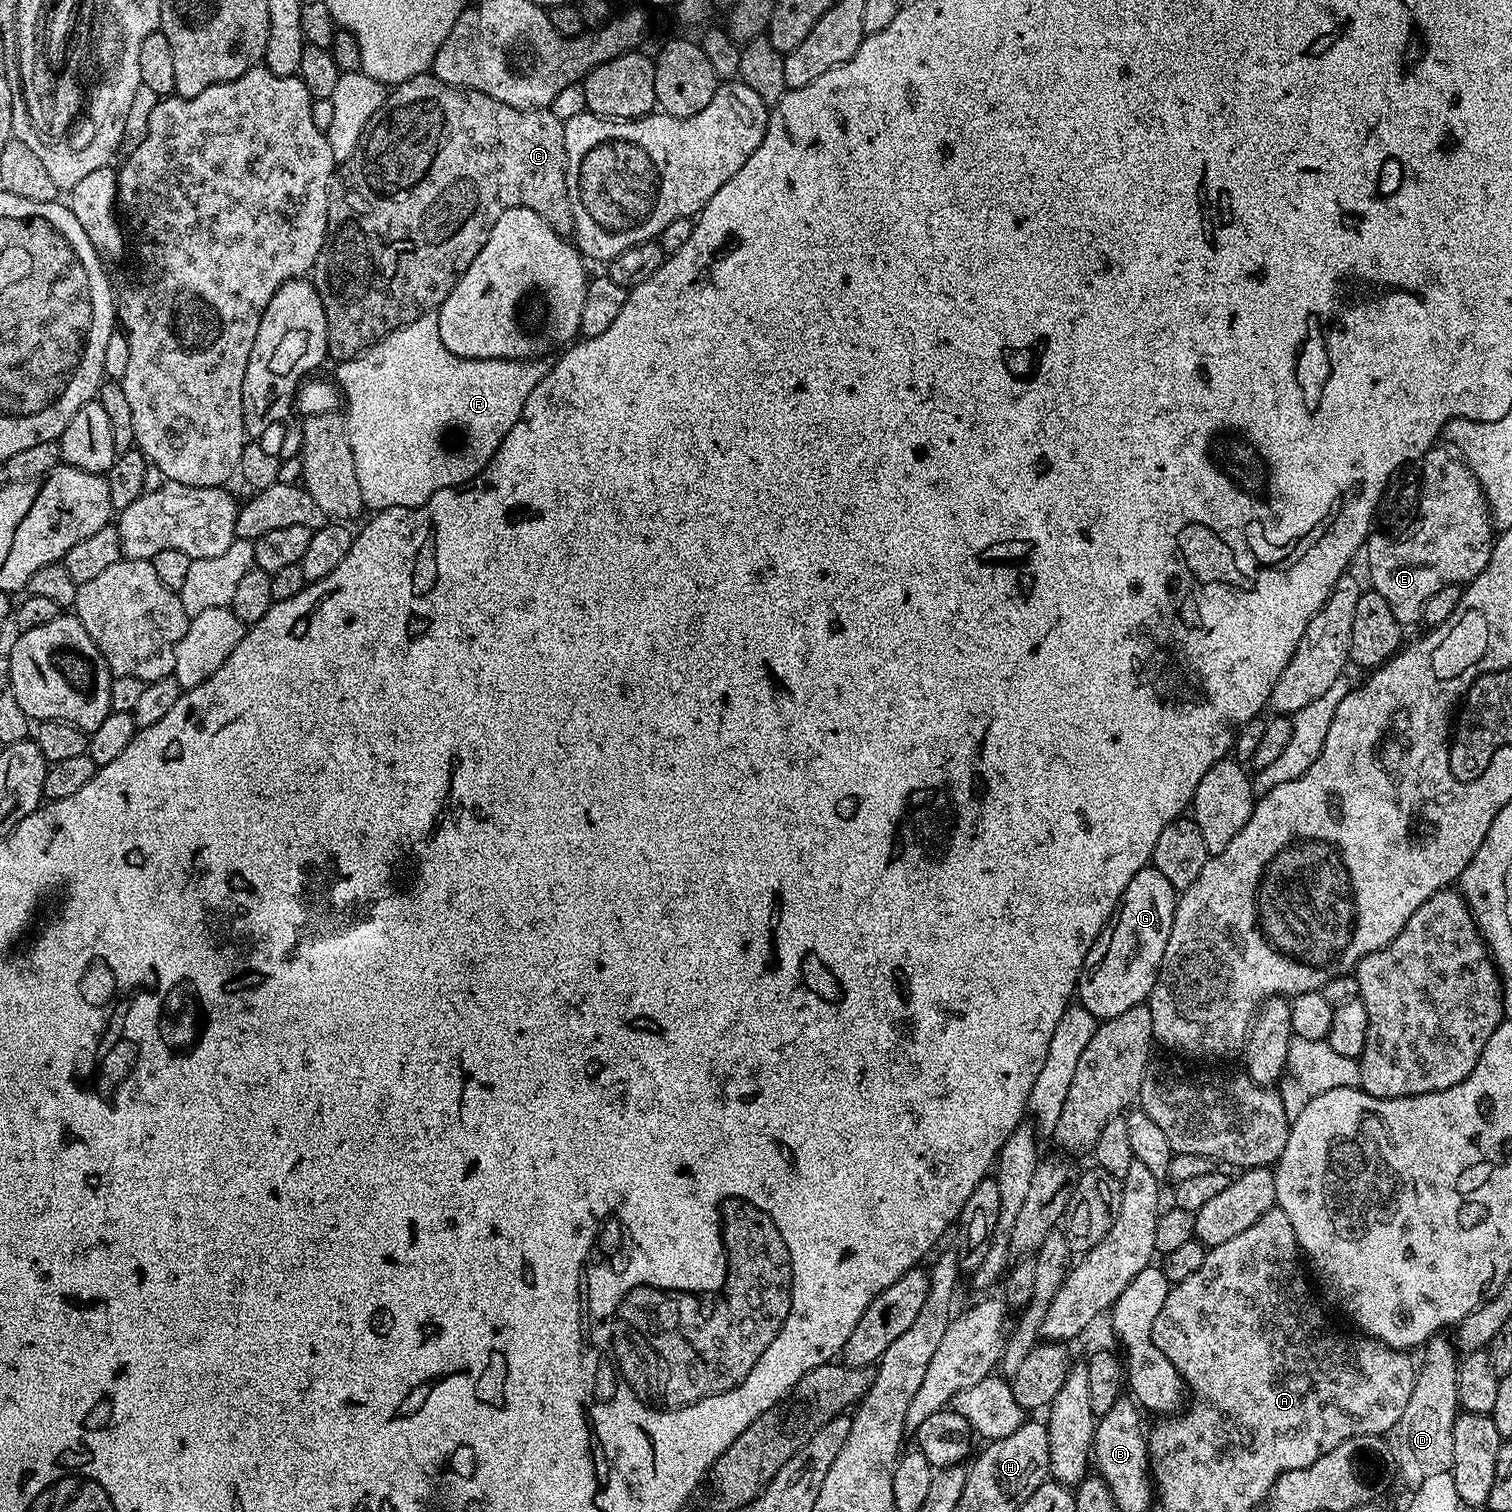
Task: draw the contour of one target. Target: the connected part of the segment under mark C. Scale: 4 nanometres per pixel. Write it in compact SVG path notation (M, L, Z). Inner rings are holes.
M431 74L415 76L395 85L387 93L381 108L369 118L354 154L338 164L332 178L332 187L328 190L328 233L310 273L312 285L322 298L322 310L326 314L328 356L334 358L333 361L336 362L353 360L371 344L378 343L381 338L398 330L402 325L414 322L419 316L429 315L433 310L439 309L450 294L450 290L454 290L454 286L470 266L470 262L474 262L482 246L486 246L490 230L494 230L494 222L498 222L498 218L502 218L502 214L511 208L534 210L561 238L573 235L572 211L566 186L564 121L559 120L548 108L506 106L506 102L498 102L498 98L490 98L490 94L482 94L473 88L459 88L447 84Z

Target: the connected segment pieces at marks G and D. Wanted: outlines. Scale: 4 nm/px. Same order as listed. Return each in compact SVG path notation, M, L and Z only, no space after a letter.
M1143 868L1130 878L1130 886L1126 886L1119 906L1101 930L1090 954L1086 954L1080 981L1076 984L1075 995L1079 1003L1090 1010L1097 1021L1118 1018L1118 1014L1130 1010L1130 1006L1147 1001L1160 973L1166 942L1170 942L1177 899L1177 888L1170 886L1170 882L1166 882L1166 877L1156 868Z
M1437 1334L1426 1343L1423 1352L1422 1362L1417 1367L1414 1389L1394 1430L1397 1473L1401 1482L1403 1480L1410 1490L1415 1490L1432 1475L1451 1472L1454 1462L1453 1424L1460 1412L1457 1402L1458 1354L1453 1341L1449 1337L1446 1339L1445 1335Z

